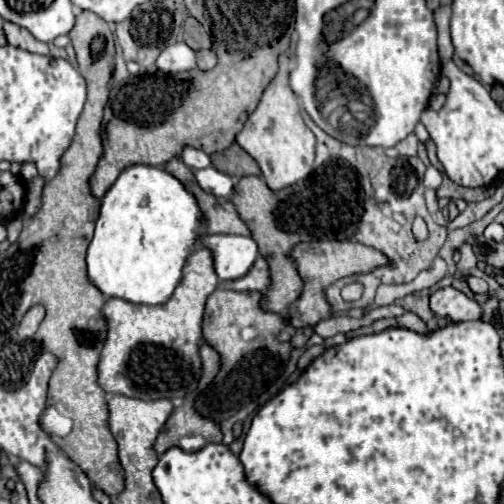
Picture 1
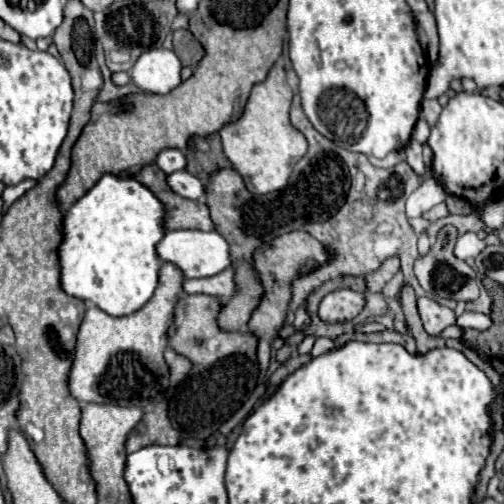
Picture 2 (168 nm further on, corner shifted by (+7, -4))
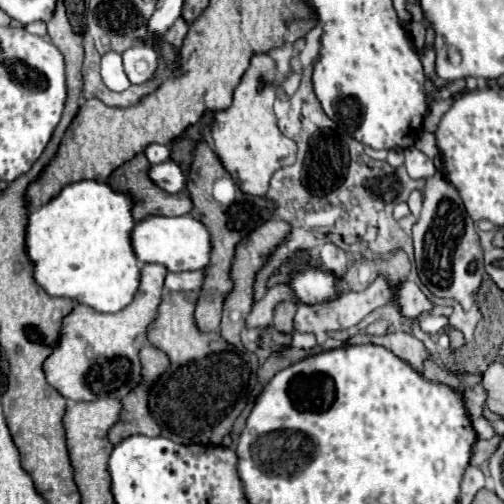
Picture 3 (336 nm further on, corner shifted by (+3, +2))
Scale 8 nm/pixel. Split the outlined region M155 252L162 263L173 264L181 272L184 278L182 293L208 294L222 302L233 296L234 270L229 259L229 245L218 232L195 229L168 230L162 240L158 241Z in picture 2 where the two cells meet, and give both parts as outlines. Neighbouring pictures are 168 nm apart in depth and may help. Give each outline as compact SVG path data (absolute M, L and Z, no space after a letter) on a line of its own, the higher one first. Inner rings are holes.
M168 230L162 240L158 241L155 252L162 263L170 263L177 267L184 279L208 278L231 267L229 245L225 238L214 230Z
M229 267L218 274L214 274L214 276L208 276L208 278L184 279L182 293L208 294L222 300L222 302L226 302L235 292L233 275L234 270Z

